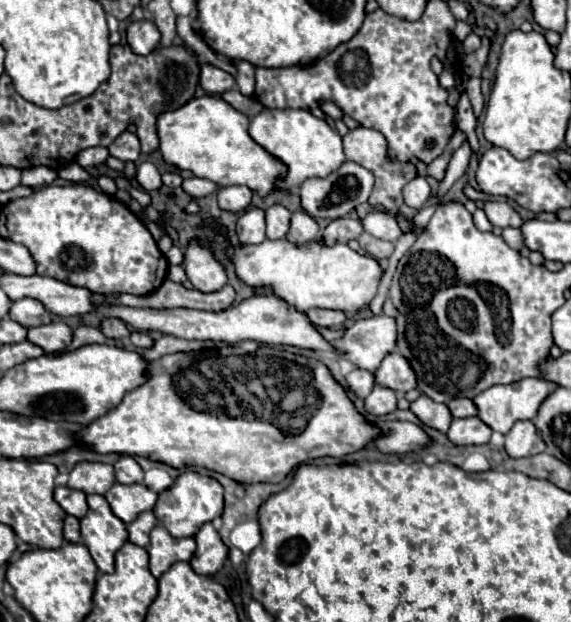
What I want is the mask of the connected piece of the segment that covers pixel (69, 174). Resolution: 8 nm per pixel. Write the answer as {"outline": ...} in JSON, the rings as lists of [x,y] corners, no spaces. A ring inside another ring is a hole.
{"outline":[[[71,162],[71,164],[67,164],[65,168],[61,168],[58,172],[58,176],[74,183],[85,182],[91,178],[88,172],[77,164],[77,162]]]}

